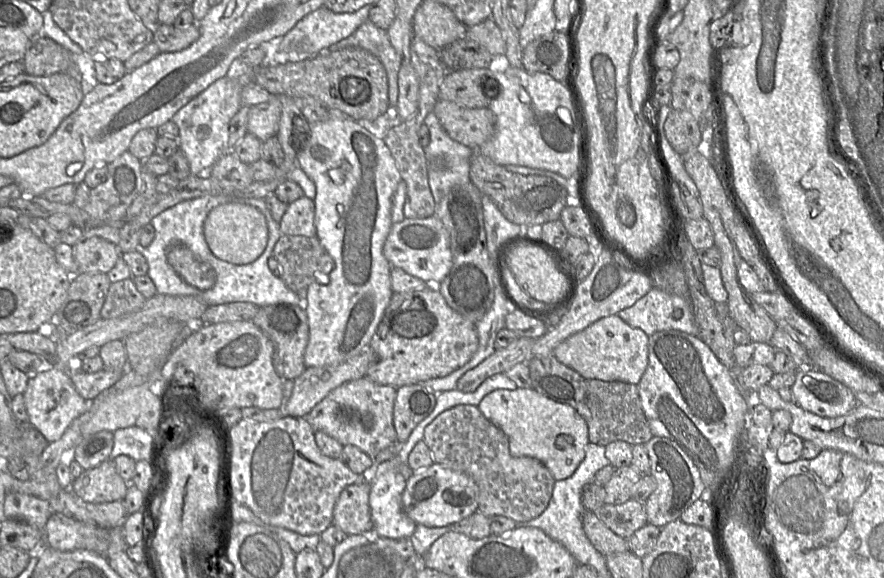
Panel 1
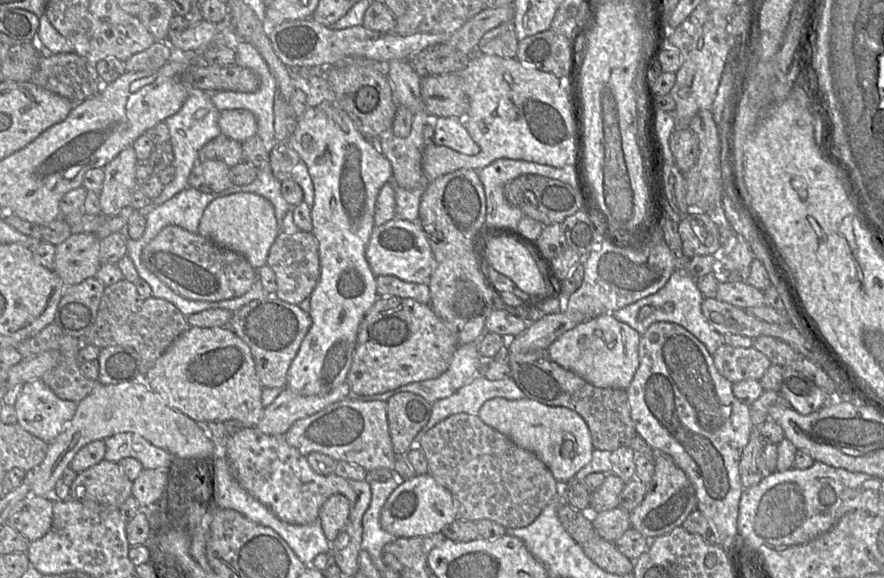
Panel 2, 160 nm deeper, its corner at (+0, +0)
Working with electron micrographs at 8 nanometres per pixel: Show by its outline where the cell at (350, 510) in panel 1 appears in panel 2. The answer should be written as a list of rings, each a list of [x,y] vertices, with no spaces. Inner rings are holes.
[[[334,494],[322,505],[319,520],[324,534],[332,542],[344,528],[350,514],[350,502],[343,494]]]

